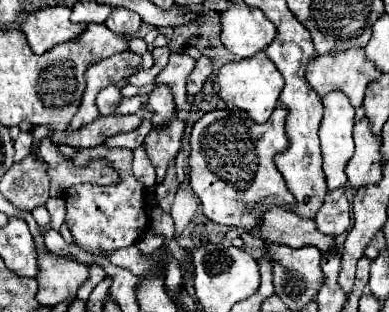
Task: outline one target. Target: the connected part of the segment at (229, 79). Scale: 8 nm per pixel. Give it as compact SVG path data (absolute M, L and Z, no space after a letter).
M259 52L257 56L225 64L213 78L213 86L219 98L233 104L235 108L245 110L255 122L267 122L279 102L279 94L283 90L283 76L275 68L275 64L267 58L267 54Z

